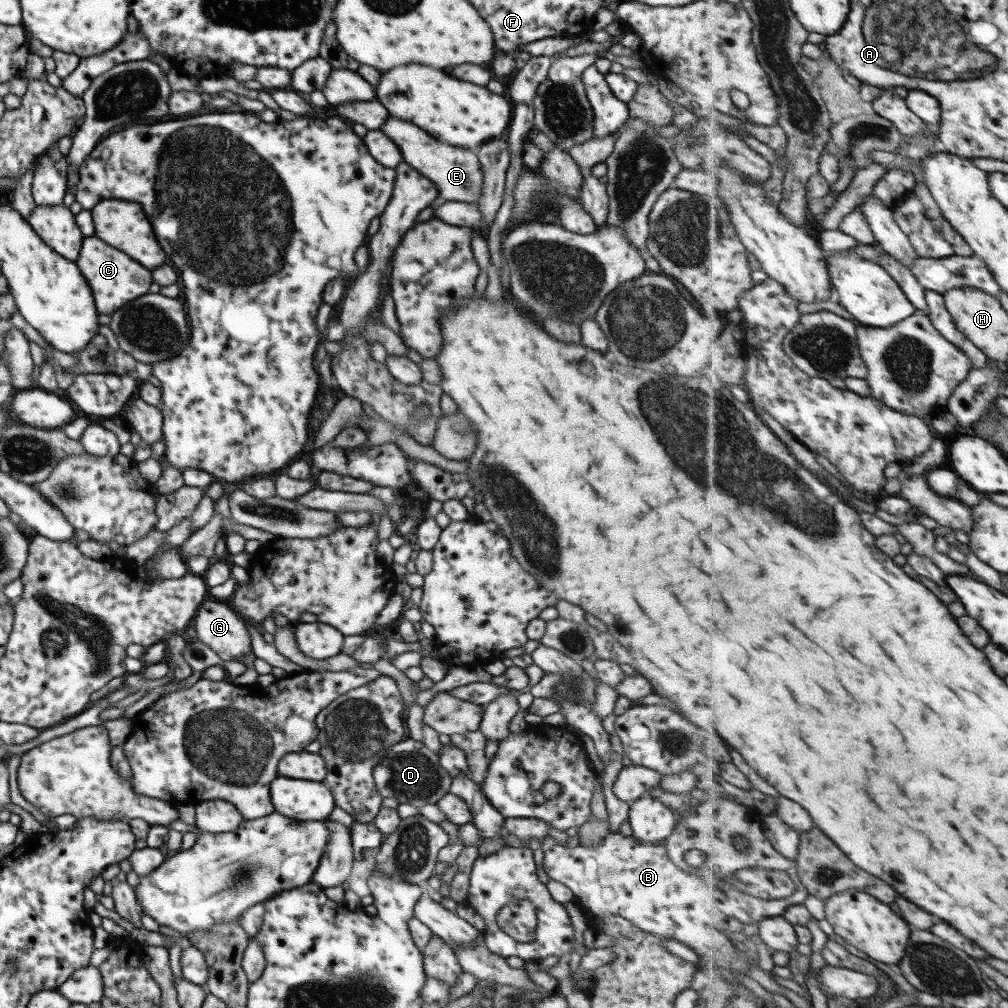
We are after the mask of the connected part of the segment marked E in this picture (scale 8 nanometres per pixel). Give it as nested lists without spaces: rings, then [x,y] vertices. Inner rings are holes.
[[[390,118],[388,124],[381,127],[384,132],[401,151],[403,161],[414,170],[418,170],[422,176],[432,180],[439,193],[442,202],[456,201],[464,203],[476,203],[480,201],[484,189],[484,171],[480,160],[472,150],[466,148],[454,148],[450,144],[438,142],[432,136],[428,136],[424,130],[420,130],[414,124]]]

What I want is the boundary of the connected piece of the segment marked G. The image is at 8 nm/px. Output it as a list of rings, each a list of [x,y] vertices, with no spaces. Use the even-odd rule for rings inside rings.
[[[204,600],[192,623],[196,639],[208,646],[222,661],[238,661],[253,654],[246,622],[226,601]]]

